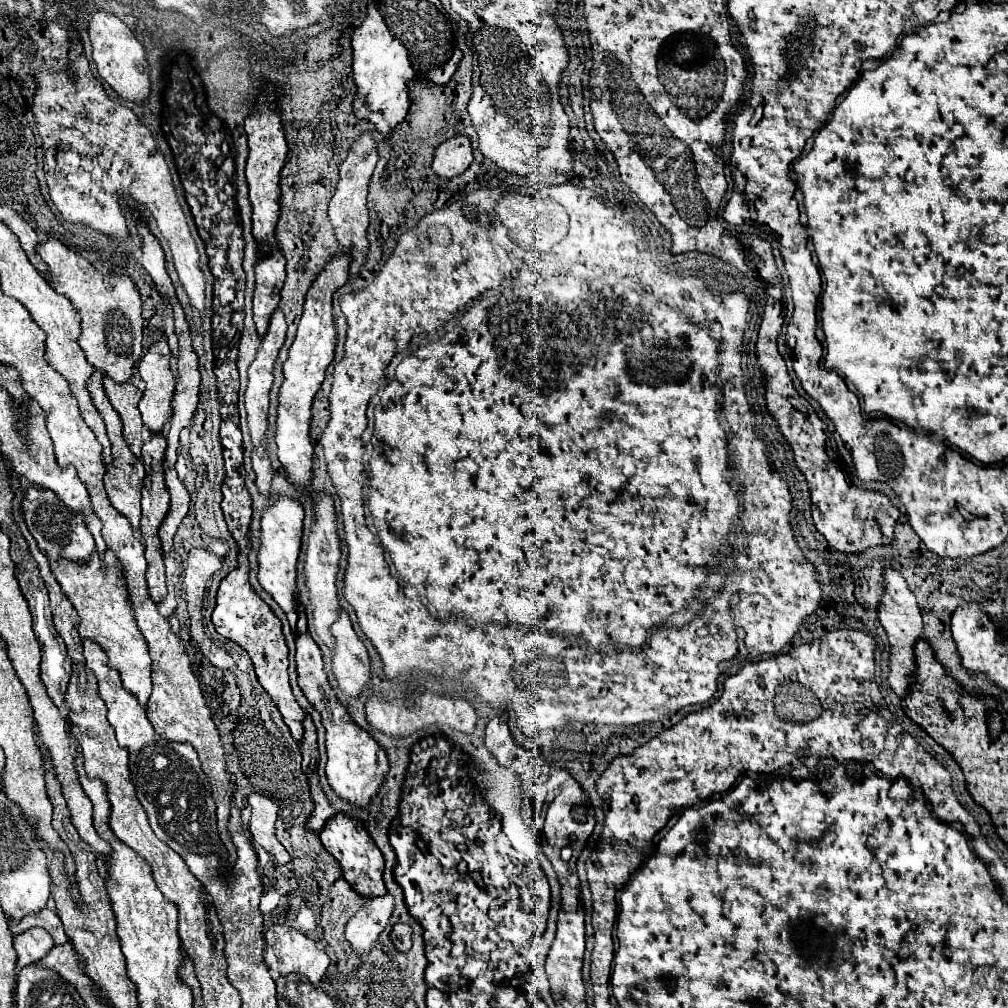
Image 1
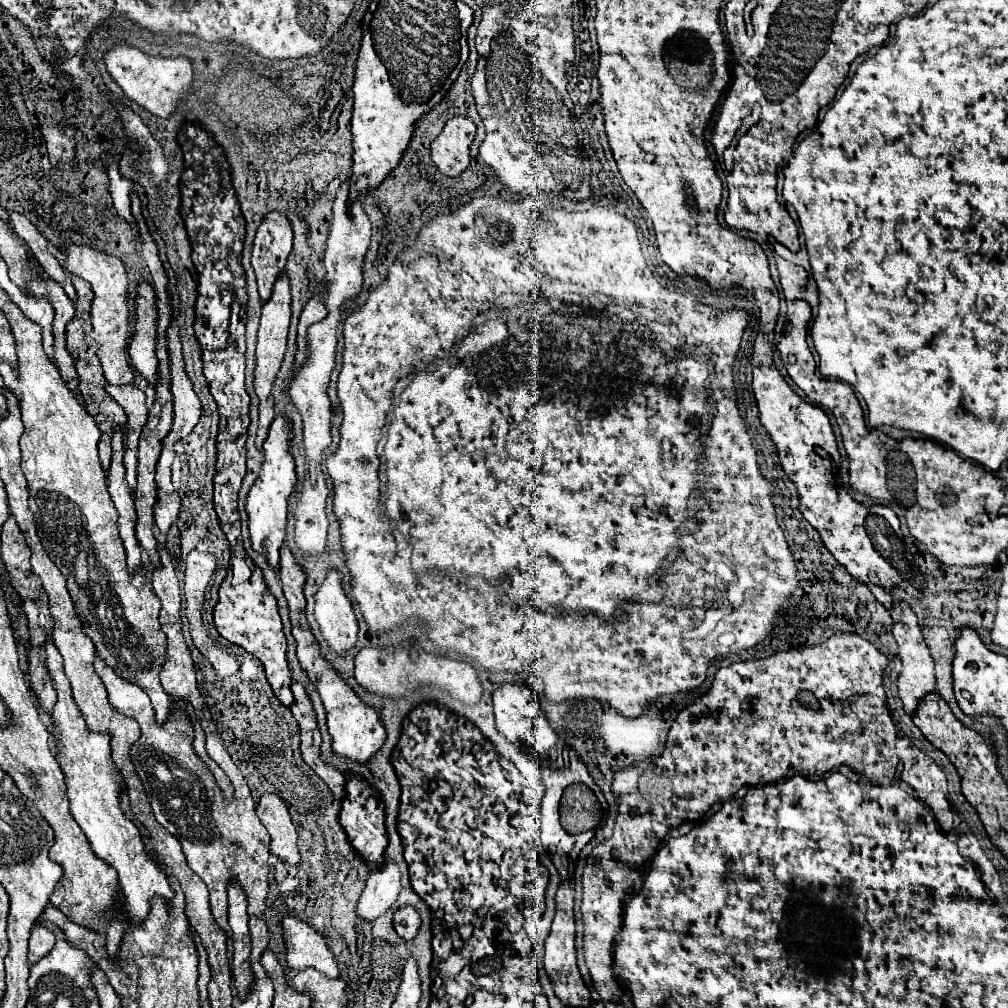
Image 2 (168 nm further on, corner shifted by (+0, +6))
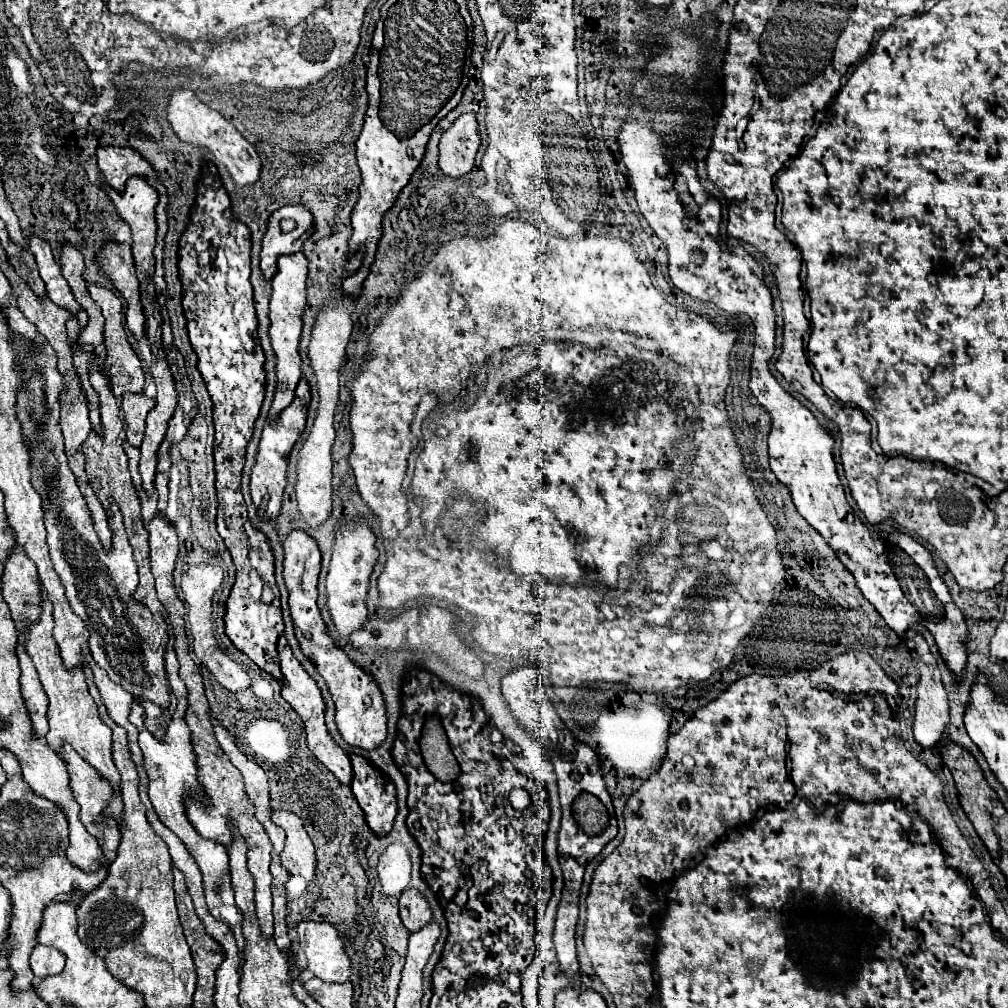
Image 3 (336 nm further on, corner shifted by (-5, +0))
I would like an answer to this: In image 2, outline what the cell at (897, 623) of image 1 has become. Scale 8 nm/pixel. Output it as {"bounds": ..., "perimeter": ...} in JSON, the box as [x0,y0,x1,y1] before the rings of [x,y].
{"bounds":[893,602,935,716],"perimeter":[[[901,602],[901,610],[903,610],[903,618],[901,622],[897,622],[893,626],[893,636],[897,640],[897,646],[899,646],[899,658],[903,662],[903,672],[899,676],[899,696],[901,696],[901,702],[903,702],[903,708],[905,708],[905,714],[907,716],[913,716],[915,710],[917,710],[917,704],[931,692],[935,692],[935,668],[933,668],[933,658],[929,654],[929,648],[923,640],[923,634],[921,634],[921,628],[917,624],[917,616],[915,612],[909,608],[909,604]]]}

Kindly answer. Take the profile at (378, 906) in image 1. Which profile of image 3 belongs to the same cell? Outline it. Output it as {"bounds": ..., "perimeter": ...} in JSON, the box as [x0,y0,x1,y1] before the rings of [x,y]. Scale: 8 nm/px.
{"bounds":[378,844,410,896],"perimeter":[[[390,844],[378,862],[378,878],[384,896],[398,896],[410,882],[410,858],[402,844]]]}

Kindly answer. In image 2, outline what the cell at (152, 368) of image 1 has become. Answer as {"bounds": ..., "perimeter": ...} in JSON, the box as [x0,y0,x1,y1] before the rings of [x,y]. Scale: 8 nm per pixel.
{"bounds":[129,282,157,386],"perimeter":[[[149,282],[137,284],[135,296],[135,320],[133,320],[133,340],[129,344],[129,356],[137,372],[155,386],[157,356],[155,356],[155,294]]]}

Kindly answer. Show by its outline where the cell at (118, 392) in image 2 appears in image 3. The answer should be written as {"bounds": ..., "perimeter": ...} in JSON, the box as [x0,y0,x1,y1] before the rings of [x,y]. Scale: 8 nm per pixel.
{"bounds":[122,394,154,448],"perimeter":[[[122,394],[122,412],[124,412],[124,430],[126,430],[126,440],[134,446],[140,448],[144,440],[144,420],[148,412],[154,408],[154,400],[146,398],[144,394]]]}

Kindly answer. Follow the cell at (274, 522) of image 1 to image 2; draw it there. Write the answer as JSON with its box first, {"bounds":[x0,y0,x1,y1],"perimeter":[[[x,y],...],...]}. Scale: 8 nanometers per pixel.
{"bounds":[247,416,297,568],"perimeter":[[[277,416],[269,428],[269,436],[263,442],[263,452],[265,452],[265,462],[261,464],[259,476],[253,482],[249,494],[247,494],[247,516],[249,516],[249,530],[251,530],[251,540],[253,548],[259,554],[267,556],[267,562],[277,568],[279,566],[279,548],[285,538],[285,522],[287,522],[287,498],[295,490],[297,478],[295,478],[295,460],[291,456],[291,442],[293,432],[291,424],[285,416]]]}

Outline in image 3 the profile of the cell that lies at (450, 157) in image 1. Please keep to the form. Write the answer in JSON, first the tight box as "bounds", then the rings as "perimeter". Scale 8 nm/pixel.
{"bounds":[440,114,480,178],"perimeter":[[[462,114],[440,138],[440,170],[450,178],[468,174],[474,166],[476,152],[480,148],[476,114]]]}

